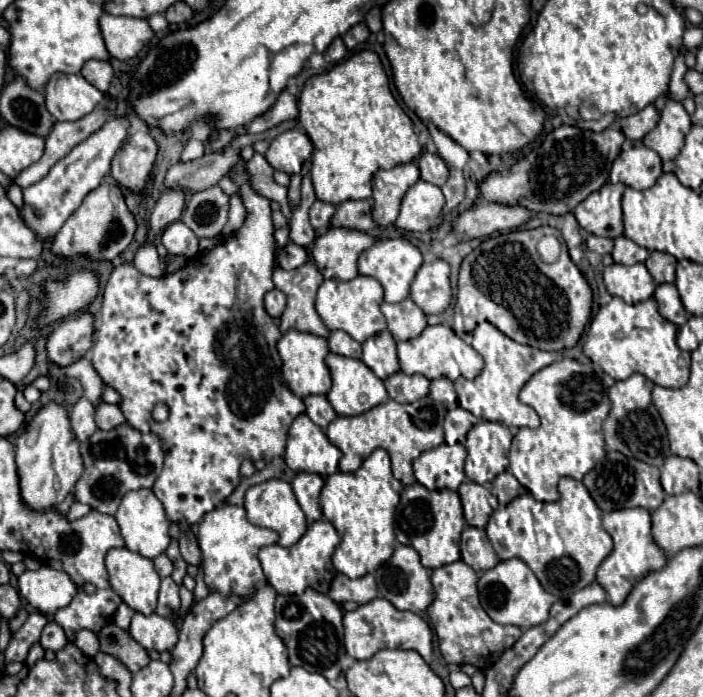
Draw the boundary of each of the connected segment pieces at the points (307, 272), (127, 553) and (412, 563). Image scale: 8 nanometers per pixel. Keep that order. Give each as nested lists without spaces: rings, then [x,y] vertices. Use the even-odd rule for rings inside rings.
[[[314,260],[306,262],[296,270],[282,270],[280,266],[274,270],[274,284],[288,298],[288,306],[280,318],[280,332],[296,328],[322,338],[330,334],[314,308],[316,290],[322,280],[324,278],[316,268]]]
[[[112,548],[106,554],[106,570],[116,594],[136,612],[152,614],[160,592],[160,576],[150,558],[128,548]]]
[[[398,546],[388,562],[384,562],[376,570],[376,582],[380,594],[390,600],[398,610],[410,610],[410,612],[424,612],[430,602],[434,600],[434,588],[430,582],[428,568],[422,566],[420,554],[412,546]]]

